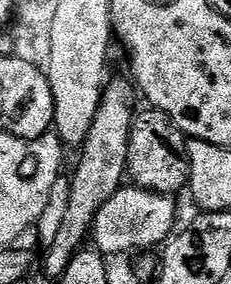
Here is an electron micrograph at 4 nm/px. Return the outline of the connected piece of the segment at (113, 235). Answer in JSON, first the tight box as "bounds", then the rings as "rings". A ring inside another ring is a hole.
{"bounds":[90,184,177,256],"rings":[[[128,184],[117,190],[100,208],[92,224],[90,238],[93,247],[104,256],[124,256],[132,250],[161,247],[175,233],[177,201],[169,194],[157,194]]]}

